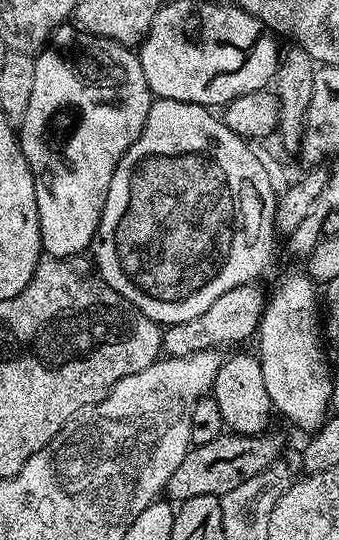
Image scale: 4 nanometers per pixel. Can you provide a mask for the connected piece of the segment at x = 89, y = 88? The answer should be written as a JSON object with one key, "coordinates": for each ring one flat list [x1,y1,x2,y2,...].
{"coordinates":[[70,22,61,24,50,35,46,47,34,56,34,69,36,70,36,78,32,78,32,98,28,101,28,114,24,114,20,125,20,143,22,153,28,162,30,173,34,179,36,210,40,218,42,250,48,256,81,256,93,245,97,237,104,202,108,198,108,186,112,182,112,174,116,170,122,155,134,145,136,138,144,130,144,122,148,118,148,110,152,103,152,93,148,82,144,78,144,70,138,61,137,51,131,50,127,45,112,42,103,36,86,32]]}

